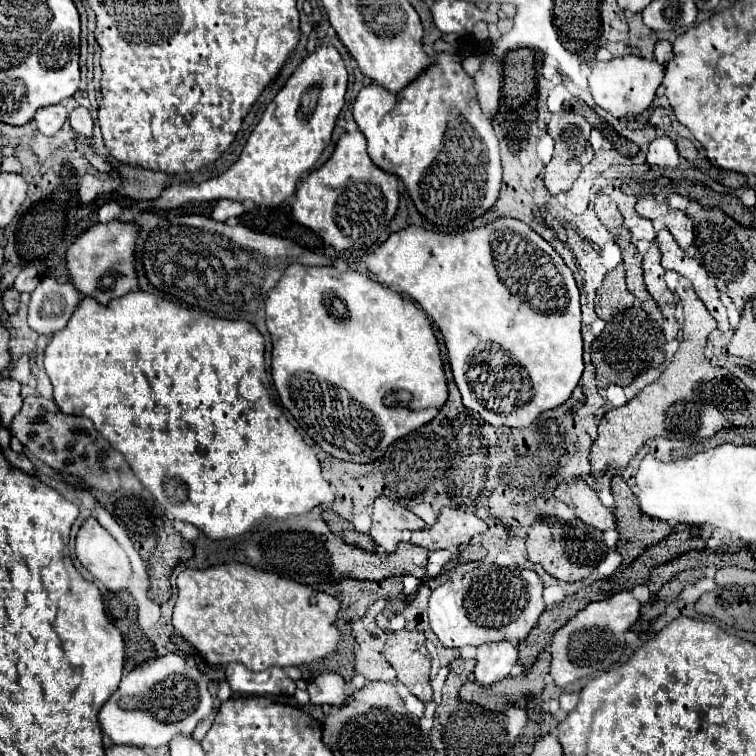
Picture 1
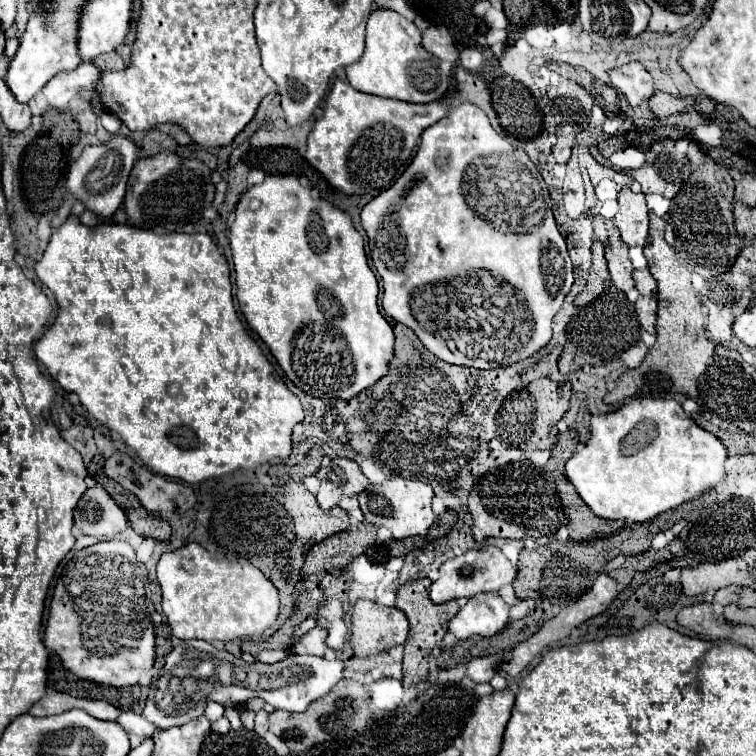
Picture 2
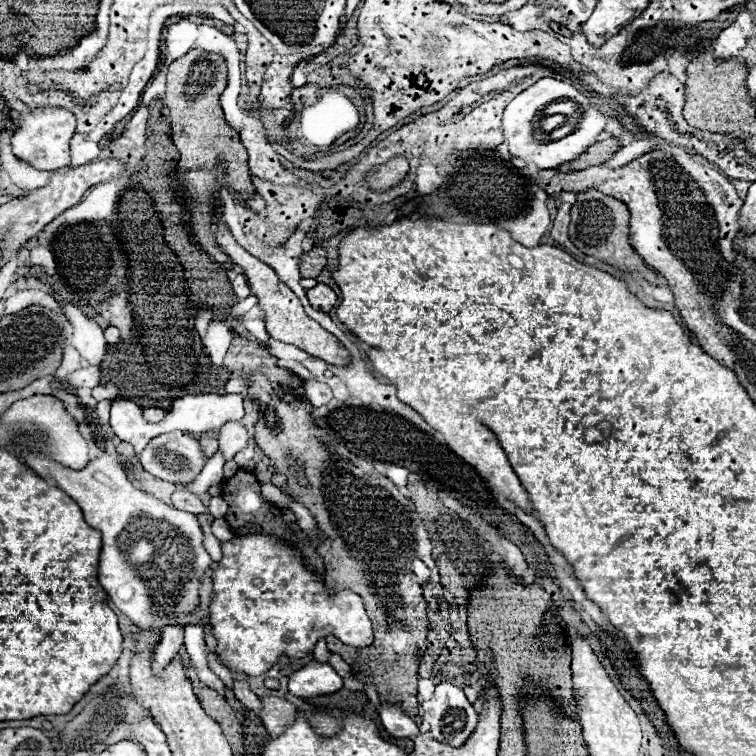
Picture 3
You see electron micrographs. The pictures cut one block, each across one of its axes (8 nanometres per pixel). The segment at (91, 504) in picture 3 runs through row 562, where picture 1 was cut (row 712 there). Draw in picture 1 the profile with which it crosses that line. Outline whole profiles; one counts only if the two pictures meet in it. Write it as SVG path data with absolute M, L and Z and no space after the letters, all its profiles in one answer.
M172 652L160 658L152 658L122 676L118 690L102 706L98 722L102 732L108 734L114 744L156 748L166 746L176 734L192 734L196 724L210 712L212 696L204 676L196 666L190 666L180 654Z

